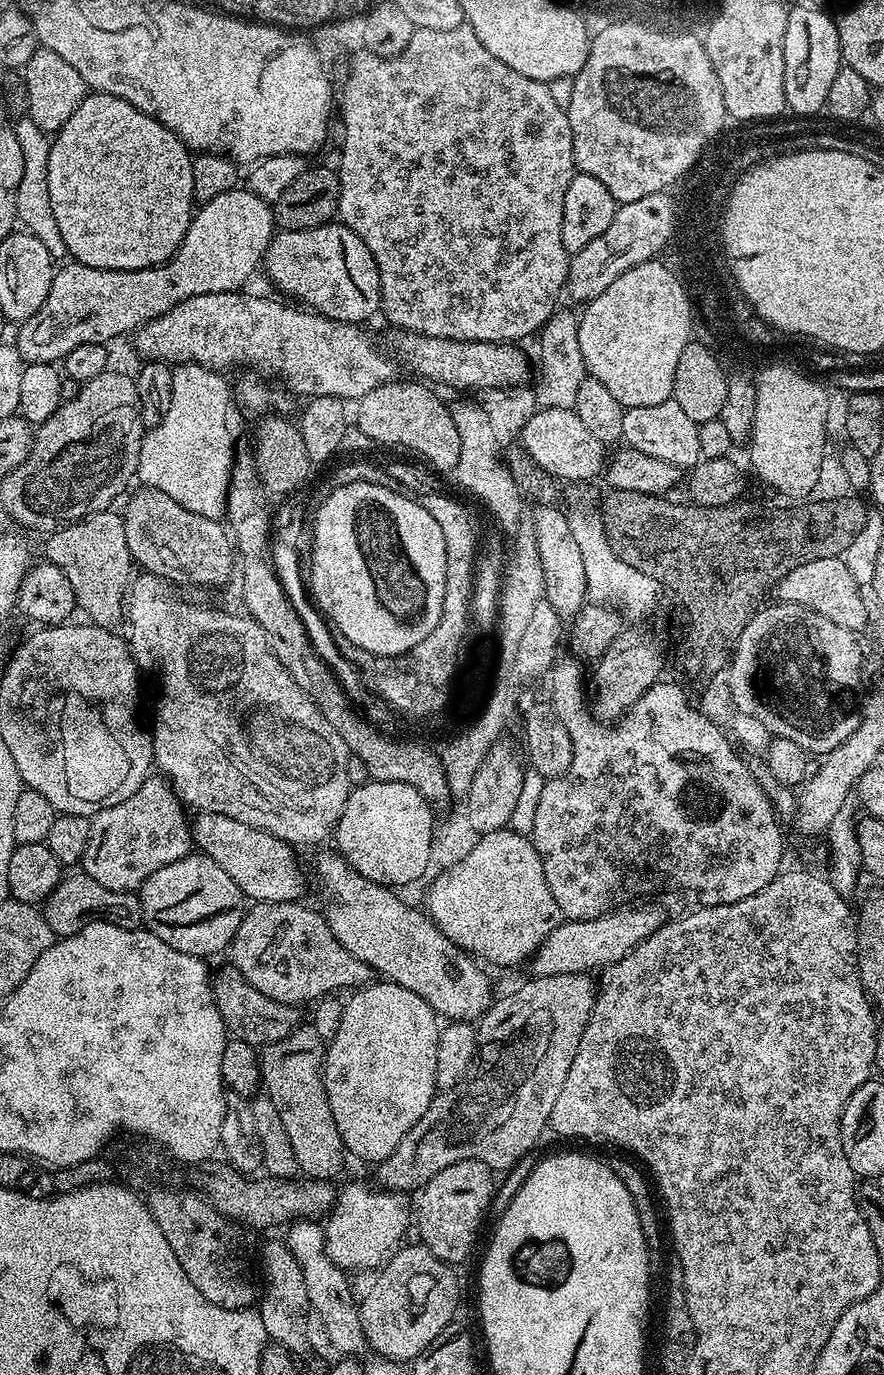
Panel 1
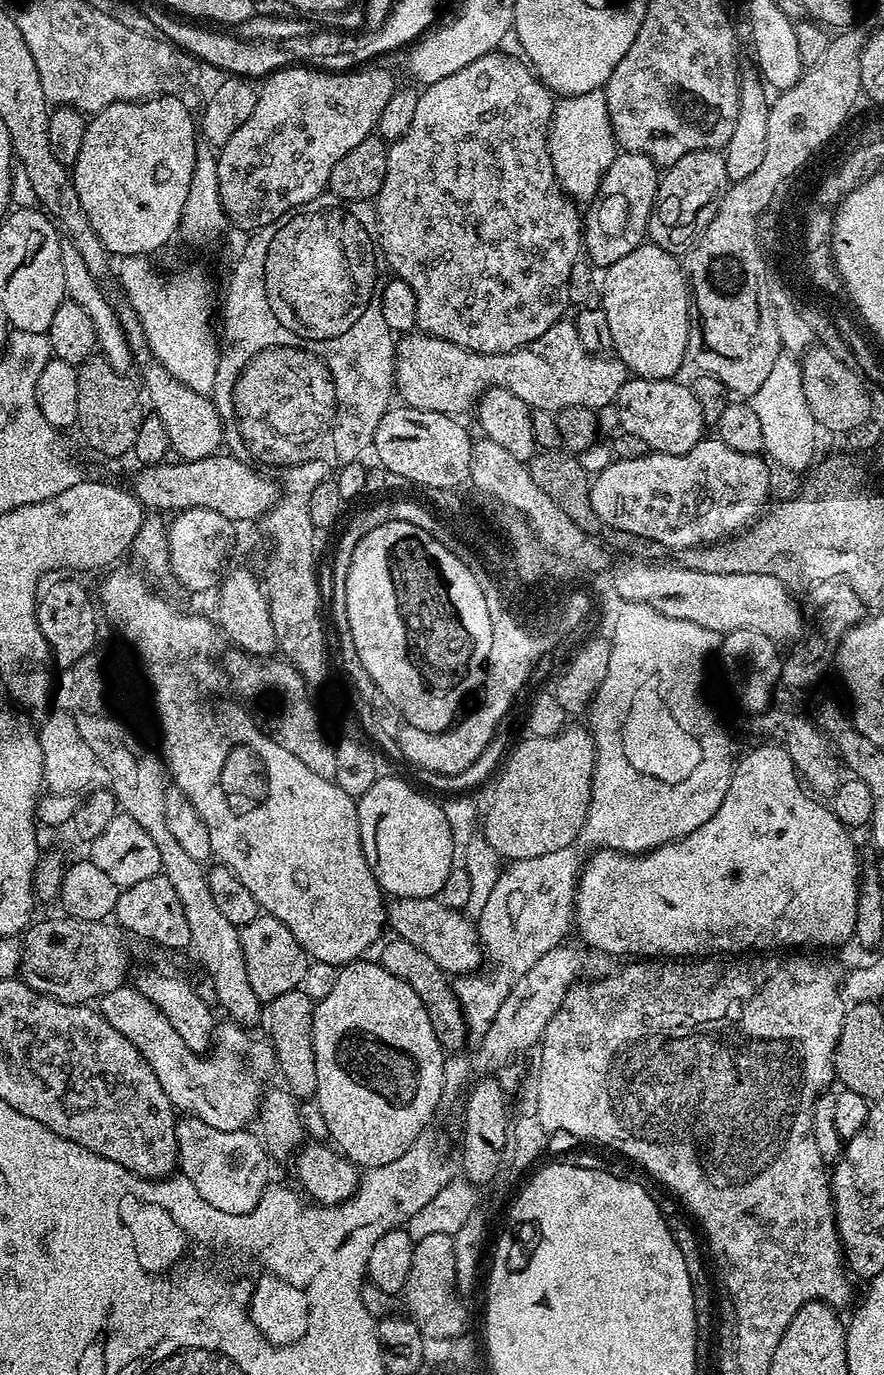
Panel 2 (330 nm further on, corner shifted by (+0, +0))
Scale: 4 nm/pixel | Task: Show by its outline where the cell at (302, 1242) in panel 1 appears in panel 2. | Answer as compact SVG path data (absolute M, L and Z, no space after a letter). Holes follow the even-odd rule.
M186 1114L176 1123L175 1137L178 1140L177 1163L181 1175L194 1182L198 1194L210 1206L226 1214L246 1214L254 1210L269 1187L271 1161L263 1141L253 1131L217 1130L197 1116Z

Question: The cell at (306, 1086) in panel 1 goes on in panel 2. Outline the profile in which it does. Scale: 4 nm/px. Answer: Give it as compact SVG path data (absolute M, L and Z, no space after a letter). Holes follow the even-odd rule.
M300 988L290 990L286 994L278 994L273 1000L267 1001L266 1020L268 1016L268 1032L272 1035L270 1044L276 1050L274 1060L280 1066L280 1072L284 1075L283 1087L297 1098L315 1097L318 1086L318 1066L314 1062L314 1034L312 1023L314 1022L314 1010L316 1005L313 1000Z

